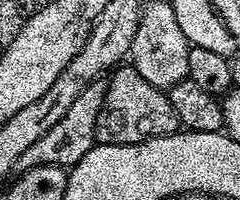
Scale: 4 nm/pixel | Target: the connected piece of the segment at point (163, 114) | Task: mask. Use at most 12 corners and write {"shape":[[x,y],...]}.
{"shape":[[130,65],[110,72],[96,144],[133,145],[181,124]]}

